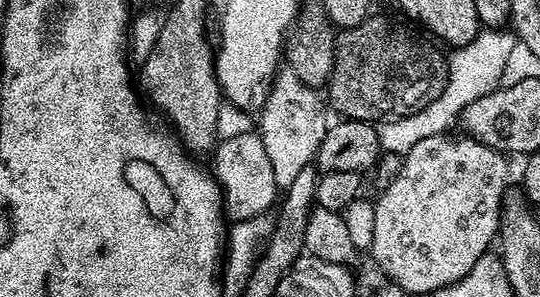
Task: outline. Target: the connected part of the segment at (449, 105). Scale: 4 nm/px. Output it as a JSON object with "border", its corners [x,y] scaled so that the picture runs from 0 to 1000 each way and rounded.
{"border":[[[893,101],[874,141],[867,141],[857,162],[839,165],[830,189],[830,276],[822,290],[822,316],[807,330],[785,370],[754,391],[717,397],[698,421],[700,461],[709,515],[722,515],[737,529],[750,525],[770,478],[783,465],[815,458],[835,441],[856,377],[881,330],[896,330],[896,316],[915,306],[931,279],[930,253],[944,215],[944,185],[956,162],[956,121],[944,101]]]}

